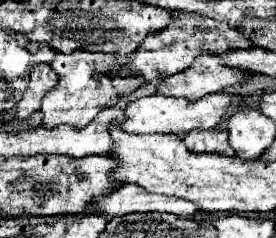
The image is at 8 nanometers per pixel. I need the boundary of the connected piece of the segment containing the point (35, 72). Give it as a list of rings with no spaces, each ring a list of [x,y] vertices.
[[[37,64],[31,68],[29,86],[23,98],[17,102],[17,118],[29,118],[35,110],[41,108],[43,96],[57,86],[57,74],[47,64]]]

